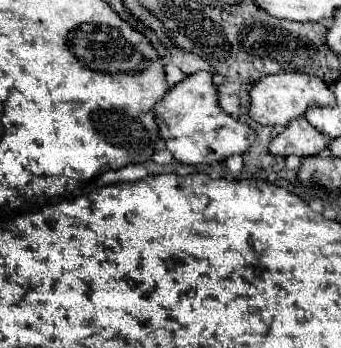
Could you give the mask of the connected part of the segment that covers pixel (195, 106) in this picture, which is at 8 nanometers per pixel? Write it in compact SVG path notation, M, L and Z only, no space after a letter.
M207 71L187 75L171 87L169 93L155 103L155 123L159 125L159 135L173 159L187 165L219 163L229 155L245 153L255 141L255 131L247 123L239 123L219 109L217 91L211 83L211 73Z

